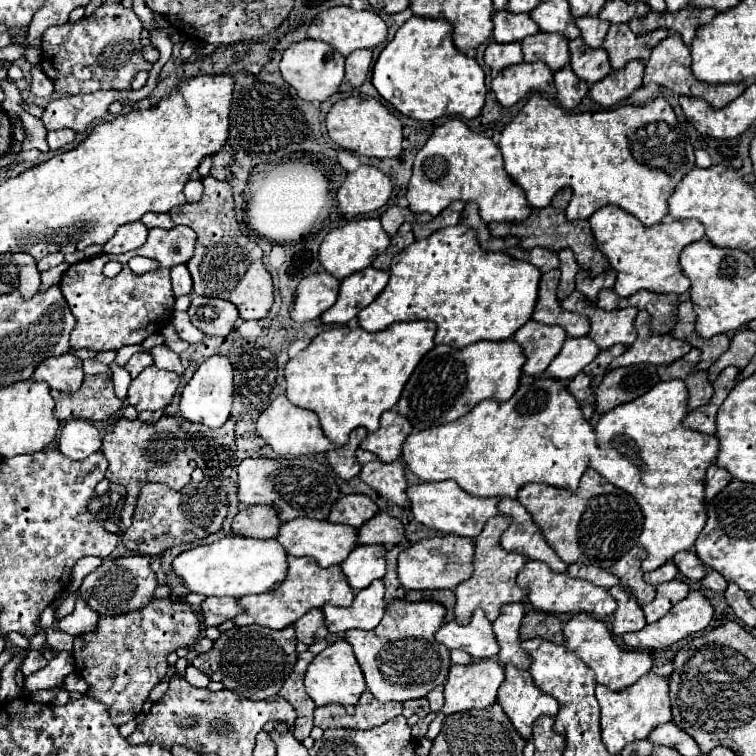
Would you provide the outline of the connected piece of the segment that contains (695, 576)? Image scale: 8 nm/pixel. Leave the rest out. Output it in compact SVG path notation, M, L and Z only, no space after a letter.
M683 551L683 553L677 553L673 557L673 563L679 567L679 571L691 579L691 581L701 581L703 575L707 575L707 567L703 565L703 561L699 561L699 557L695 555L695 551Z

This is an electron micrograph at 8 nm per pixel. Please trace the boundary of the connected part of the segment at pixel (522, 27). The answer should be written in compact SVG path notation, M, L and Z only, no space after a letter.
M497 11L493 15L493 39L497 43L513 43L521 41L529 35L535 35L539 31L537 23L531 21L529 15L513 15L509 11Z

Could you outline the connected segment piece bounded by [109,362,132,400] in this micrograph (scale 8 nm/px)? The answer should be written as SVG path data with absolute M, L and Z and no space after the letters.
M112 362L109 366L112 372L115 394L119 399L125 400L132 380L131 376L126 369L117 366L115 362Z

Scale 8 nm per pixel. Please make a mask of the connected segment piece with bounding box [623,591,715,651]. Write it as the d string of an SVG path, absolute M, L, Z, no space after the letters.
M691 591L677 603L677 611L669 611L659 621L645 625L641 631L623 635L623 643L629 649L665 649L683 637L703 631L713 619L713 605L701 591Z

